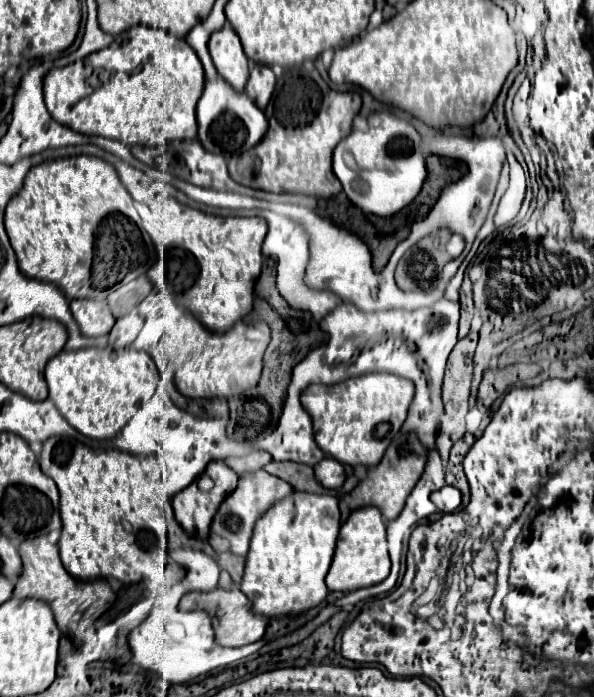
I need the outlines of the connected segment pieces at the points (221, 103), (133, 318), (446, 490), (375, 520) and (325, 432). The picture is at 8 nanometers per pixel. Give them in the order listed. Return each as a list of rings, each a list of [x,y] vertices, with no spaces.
[[[222,76],[214,80],[206,80],[202,88],[202,96],[196,106],[196,120],[198,120],[198,140],[208,152],[216,152],[224,158],[234,154],[246,152],[248,148],[256,146],[264,132],[268,130],[268,120],[264,112],[248,98],[246,92],[234,90]]]
[[[130,312],[130,314],[122,316],[122,318],[118,318],[112,332],[110,332],[110,346],[112,348],[130,346],[136,340],[142,326],[144,326],[144,318],[140,314],[136,314],[136,312]]]
[[[444,486],[442,490],[436,490],[432,494],[432,502],[438,506],[440,512],[450,514],[450,512],[454,512],[462,504],[462,494],[454,486]]]
[[[366,506],[350,514],[350,518],[342,524],[336,554],[326,576],[326,586],[332,592],[350,592],[366,586],[374,586],[382,582],[390,572],[390,558],[386,548],[386,524],[378,508]]]
[[[384,372],[356,376],[332,386],[310,384],[302,392],[302,404],[312,416],[316,444],[324,454],[350,466],[376,466],[382,460],[388,444],[406,420],[412,398],[414,384],[408,378]]]

